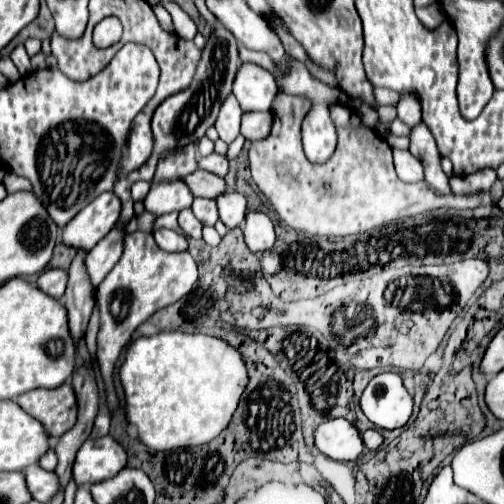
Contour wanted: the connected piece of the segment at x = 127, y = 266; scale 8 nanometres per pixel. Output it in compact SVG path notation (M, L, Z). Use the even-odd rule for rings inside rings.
M134 231L124 239L124 253L120 261L114 265L112 273L98 285L96 297L100 303L100 331L98 331L98 361L100 373L104 379L106 405L110 415L120 407L118 393L114 387L114 367L122 351L130 345L132 333L156 311L176 303L184 295L190 293L198 279L196 261L188 251L168 253L160 249L152 237L152 233Z

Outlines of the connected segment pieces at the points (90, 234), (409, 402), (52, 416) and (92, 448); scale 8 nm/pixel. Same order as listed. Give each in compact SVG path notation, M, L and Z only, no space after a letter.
M112 191L102 193L64 227L64 243L74 249L92 249L116 225L120 209L120 199Z
M398 373L376 375L360 397L364 415L380 429L404 427L412 415L414 397Z
M64 383L56 389L28 391L16 401L26 413L42 421L50 437L64 435L68 429L72 429L78 417L78 401L70 383Z
M110 435L88 439L74 461L74 479L78 485L92 485L96 481L112 479L126 467L126 451Z

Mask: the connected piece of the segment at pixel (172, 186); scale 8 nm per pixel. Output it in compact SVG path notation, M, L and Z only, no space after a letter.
M180 179L180 181L174 181L174 183L152 185L146 199L144 199L144 207L152 215L160 217L160 215L180 211L180 209L192 205L192 199L194 199L192 191Z

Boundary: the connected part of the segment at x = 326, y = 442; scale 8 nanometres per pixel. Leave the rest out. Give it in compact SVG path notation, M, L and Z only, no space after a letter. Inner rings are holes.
M332 419L316 429L316 447L334 461L358 461L364 447L362 433L346 419Z

